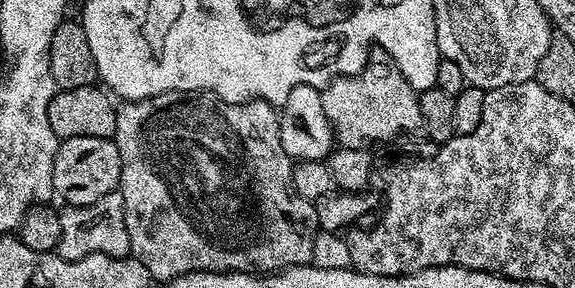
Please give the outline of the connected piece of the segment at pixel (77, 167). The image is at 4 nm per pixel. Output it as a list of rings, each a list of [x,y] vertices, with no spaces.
[[[69,138],[59,141],[59,149],[53,158],[53,186],[55,196],[63,199],[64,205],[80,208],[89,206],[105,194],[116,191],[121,182],[121,150],[117,150],[114,139]]]

